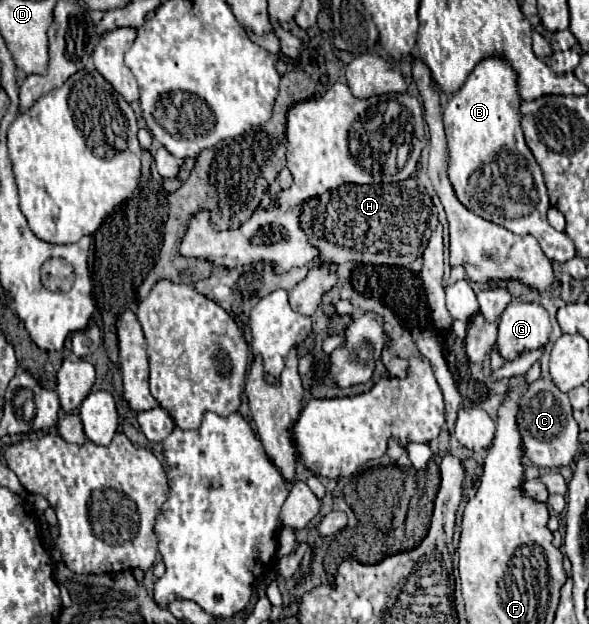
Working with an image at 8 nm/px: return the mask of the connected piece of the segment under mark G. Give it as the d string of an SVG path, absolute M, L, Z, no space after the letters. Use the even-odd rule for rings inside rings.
M513 298L501 314L497 350L503 358L515 360L525 350L535 350L547 344L551 320L543 306Z

